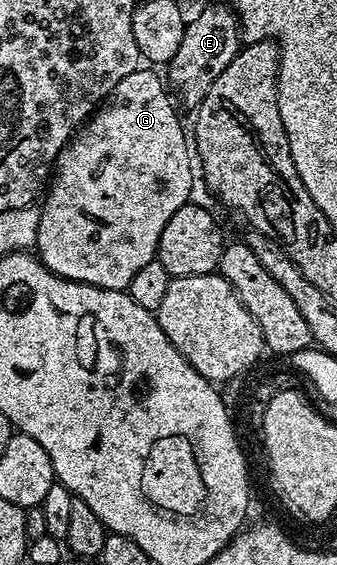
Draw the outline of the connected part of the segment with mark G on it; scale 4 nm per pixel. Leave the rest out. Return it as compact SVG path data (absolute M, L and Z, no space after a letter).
M140 66L133 74L129 74L129 78L121 78L121 82L117 82L117 86L107 95L107 99L103 101L98 111L71 137L71 141L60 150L59 156L55 160L53 179L50 181L49 191L46 193L47 201L45 201L45 196L39 208L35 248L39 259L43 262L43 267L61 278L118 292L126 290L129 282L133 282L133 276L137 274L137 270L141 270L141 266L145 266L145 262L156 259L161 242L161 230L165 230L165 222L169 222L169 218L173 218L173 214L177 214L177 210L181 210L181 206L185 206L192 199L191 187L194 186L195 180L197 184L197 172L193 167L193 148L189 143L188 133L187 136L183 133L183 124L179 121L174 106L171 105L173 96L164 77L160 73L159 77L155 72L158 71L147 66Z

